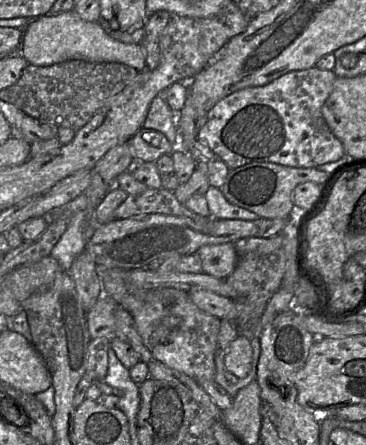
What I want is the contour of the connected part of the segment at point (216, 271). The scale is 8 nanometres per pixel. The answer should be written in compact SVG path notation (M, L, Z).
M234 243L204 245L196 254L202 262L202 273L217 279L226 279L237 264Z

